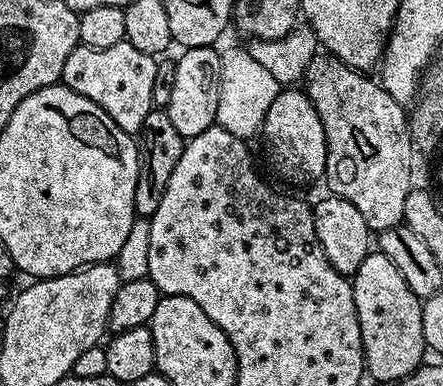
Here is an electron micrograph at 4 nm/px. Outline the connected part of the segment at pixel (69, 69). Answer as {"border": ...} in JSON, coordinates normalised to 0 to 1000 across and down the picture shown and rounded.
{"border":[[[284,109],[237,130],[181,114],[156,150],[147,150],[138,207],[174,244],[201,254],[201,264],[219,264],[219,275],[228,275],[228,285],[273,326],[273,337],[309,347],[323,332],[327,295],[345,288],[341,256],[352,163],[352,148],[318,140],[318,130]]]}

